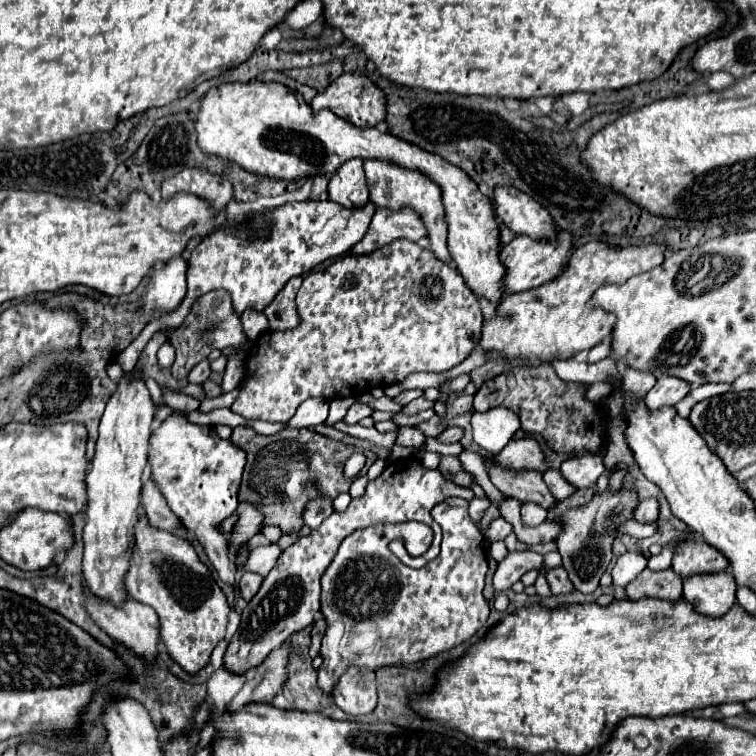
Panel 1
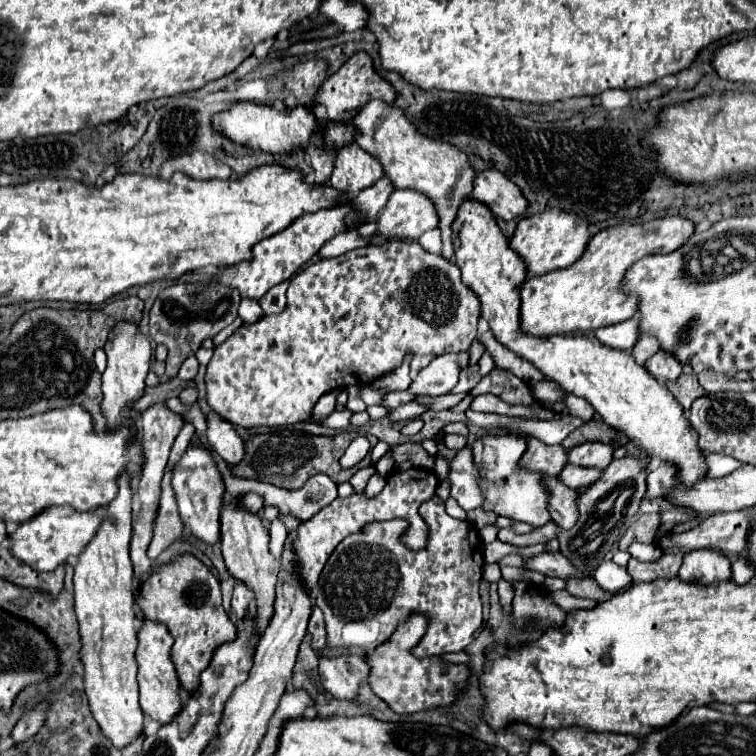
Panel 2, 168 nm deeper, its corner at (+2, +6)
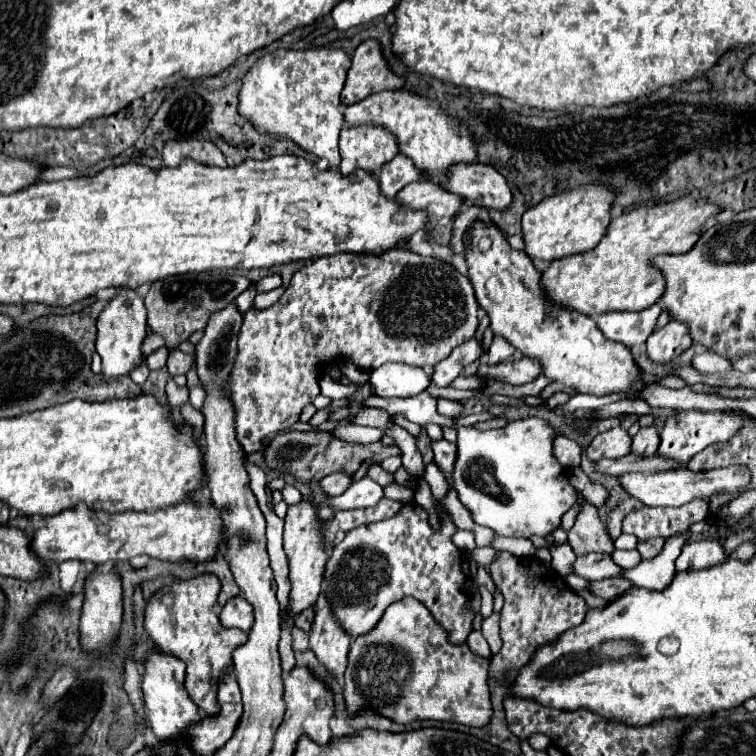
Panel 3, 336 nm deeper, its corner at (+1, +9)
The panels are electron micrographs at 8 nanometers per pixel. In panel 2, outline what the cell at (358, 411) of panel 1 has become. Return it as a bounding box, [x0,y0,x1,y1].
[383,391,416,410]

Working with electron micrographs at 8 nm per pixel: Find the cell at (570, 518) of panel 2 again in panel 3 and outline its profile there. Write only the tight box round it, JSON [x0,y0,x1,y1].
[568,492,614,556]

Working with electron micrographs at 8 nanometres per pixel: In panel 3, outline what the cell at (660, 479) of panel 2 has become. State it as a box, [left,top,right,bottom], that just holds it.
[658,410,742,464]

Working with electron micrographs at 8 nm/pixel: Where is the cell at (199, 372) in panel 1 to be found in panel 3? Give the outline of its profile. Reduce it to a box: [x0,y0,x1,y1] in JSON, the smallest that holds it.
[166,350,194,376]

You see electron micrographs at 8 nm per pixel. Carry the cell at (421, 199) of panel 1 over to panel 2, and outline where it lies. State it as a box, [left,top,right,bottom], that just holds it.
[351,99,475,259]

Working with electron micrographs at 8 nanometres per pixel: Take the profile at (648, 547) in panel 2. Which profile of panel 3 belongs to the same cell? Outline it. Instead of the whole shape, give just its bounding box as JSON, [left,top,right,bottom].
[614,534,638,550]

